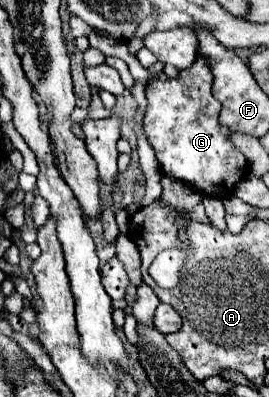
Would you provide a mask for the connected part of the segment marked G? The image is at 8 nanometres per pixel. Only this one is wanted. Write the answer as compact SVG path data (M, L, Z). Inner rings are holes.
M197 57L195 65L181 71L177 79L171 81L153 81L147 85L147 113L145 113L145 131L149 137L149 143L153 145L157 153L157 161L161 167L165 167L165 175L171 179L179 179L191 187L195 187L203 195L217 195L221 199L231 197L235 191L235 183L247 175L247 161L245 155L239 153L233 143L229 141L229 129L223 127L217 117L221 111L221 103L211 95L213 75L207 59Z

